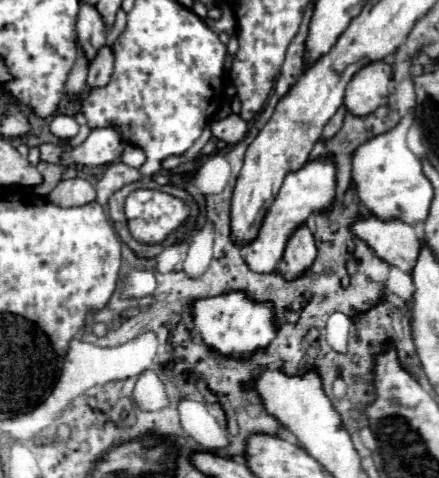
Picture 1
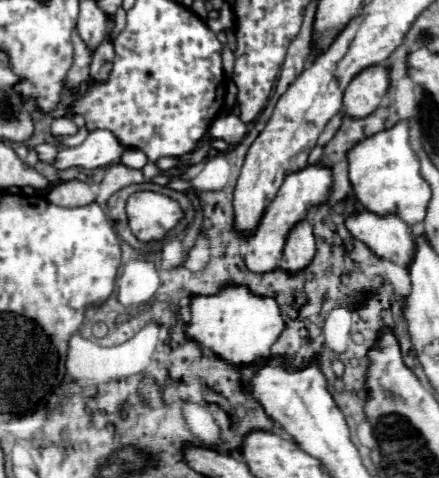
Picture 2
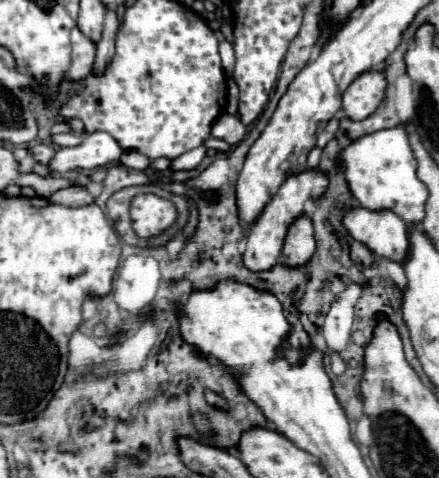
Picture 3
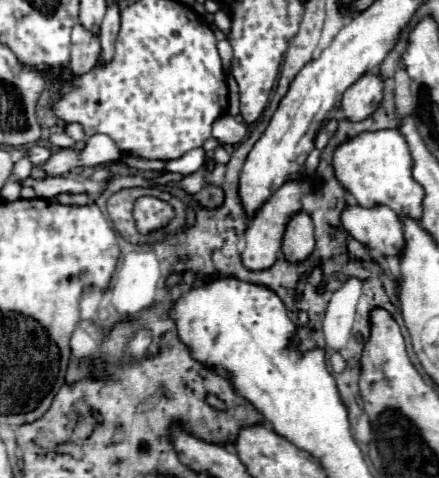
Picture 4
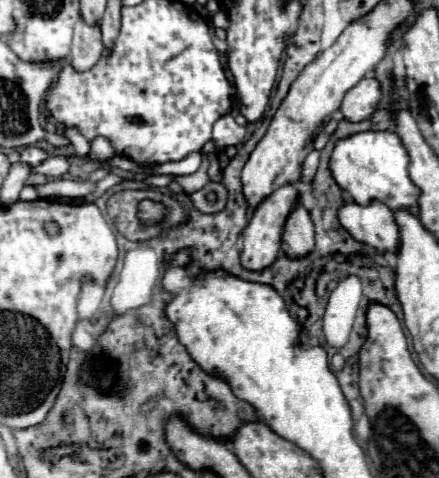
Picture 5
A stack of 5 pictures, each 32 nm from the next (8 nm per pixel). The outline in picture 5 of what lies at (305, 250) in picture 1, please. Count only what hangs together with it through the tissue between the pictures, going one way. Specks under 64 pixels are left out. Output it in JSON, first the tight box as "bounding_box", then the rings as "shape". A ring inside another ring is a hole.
{"bounding_box":[282,202,314,258],"shape":[[[298,202],[284,224],[282,252],[290,258],[300,258],[306,256],[312,248],[314,248],[312,220],[308,210],[302,206],[302,202]]]}

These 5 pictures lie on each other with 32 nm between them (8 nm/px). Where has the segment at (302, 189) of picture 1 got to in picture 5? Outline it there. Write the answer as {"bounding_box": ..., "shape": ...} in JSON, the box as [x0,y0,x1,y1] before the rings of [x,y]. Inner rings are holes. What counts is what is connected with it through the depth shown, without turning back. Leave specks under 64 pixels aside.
{"bounding_box":[240,186,298,270],"shape":[[[282,186],[256,206],[254,214],[248,220],[248,226],[242,232],[244,248],[242,248],[242,254],[240,254],[240,262],[246,270],[262,270],[262,268],[270,266],[276,260],[276,256],[280,252],[282,226],[284,226],[284,222],[290,214],[290,210],[294,208],[296,200],[298,200],[298,192],[294,190],[294,186]]]}

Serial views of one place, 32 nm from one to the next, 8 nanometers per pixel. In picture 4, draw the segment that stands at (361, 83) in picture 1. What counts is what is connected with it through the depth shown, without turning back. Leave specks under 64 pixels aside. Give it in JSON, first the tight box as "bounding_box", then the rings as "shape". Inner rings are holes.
{"bounding_box":[342,76,382,120],"shape":[[[362,76],[354,82],[342,98],[342,112],[348,120],[366,120],[382,100],[382,80],[378,76]]]}

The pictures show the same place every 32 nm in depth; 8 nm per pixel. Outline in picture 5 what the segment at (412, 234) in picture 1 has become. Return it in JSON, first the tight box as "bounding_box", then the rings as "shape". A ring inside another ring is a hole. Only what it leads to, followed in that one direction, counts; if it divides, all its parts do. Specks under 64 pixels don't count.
{"bounding_box":[338,200,400,252],"shape":[[[372,200],[368,206],[344,202],[340,206],[338,220],[358,242],[378,252],[396,252],[400,242],[398,226],[386,204],[378,200]]]}

